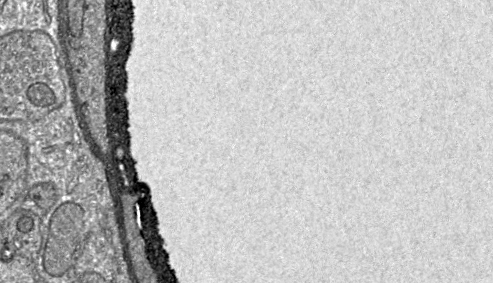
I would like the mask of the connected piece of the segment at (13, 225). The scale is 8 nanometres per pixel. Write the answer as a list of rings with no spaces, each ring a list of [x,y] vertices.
[[[19,209],[2,223],[1,234],[4,247],[14,254],[34,260],[42,244],[41,217]]]

